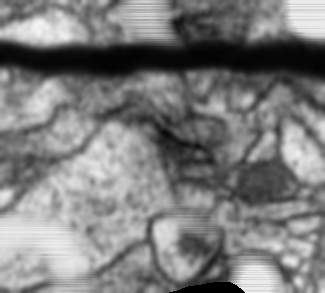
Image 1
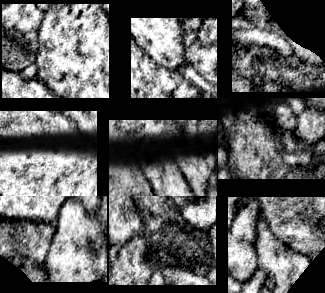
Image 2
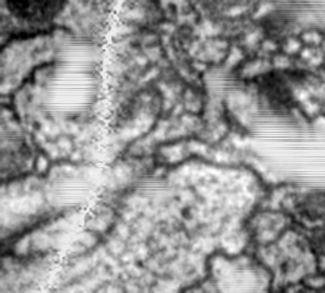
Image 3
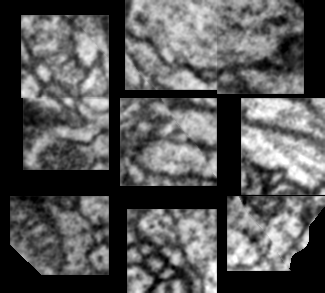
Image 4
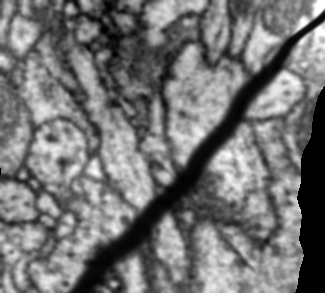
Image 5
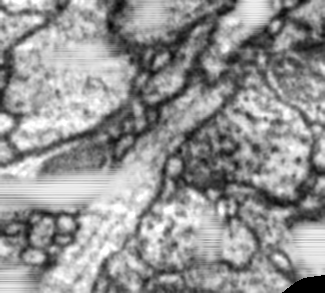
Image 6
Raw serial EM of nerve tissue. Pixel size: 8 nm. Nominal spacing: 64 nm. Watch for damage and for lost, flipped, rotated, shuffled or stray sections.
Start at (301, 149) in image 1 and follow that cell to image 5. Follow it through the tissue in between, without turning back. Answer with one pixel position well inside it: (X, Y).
(136, 67)

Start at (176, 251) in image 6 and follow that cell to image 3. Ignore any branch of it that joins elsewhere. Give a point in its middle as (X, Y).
(174, 6)

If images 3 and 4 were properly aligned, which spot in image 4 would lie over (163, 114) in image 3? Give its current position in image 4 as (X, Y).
(183, 146)

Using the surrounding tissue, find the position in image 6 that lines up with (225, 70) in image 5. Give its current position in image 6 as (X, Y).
(27, 99)

